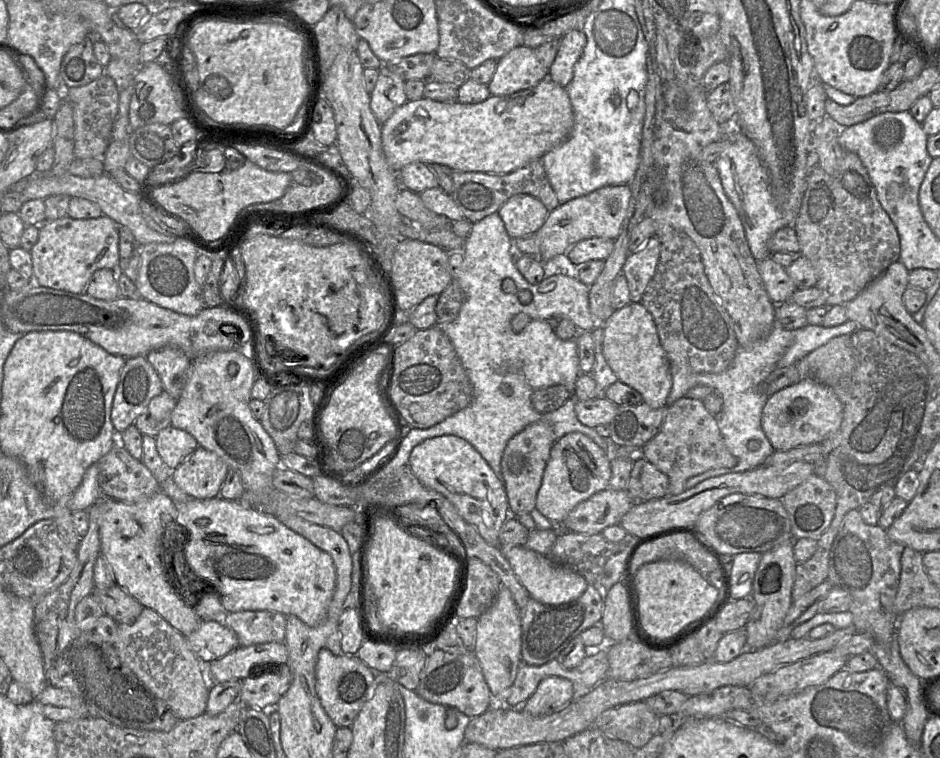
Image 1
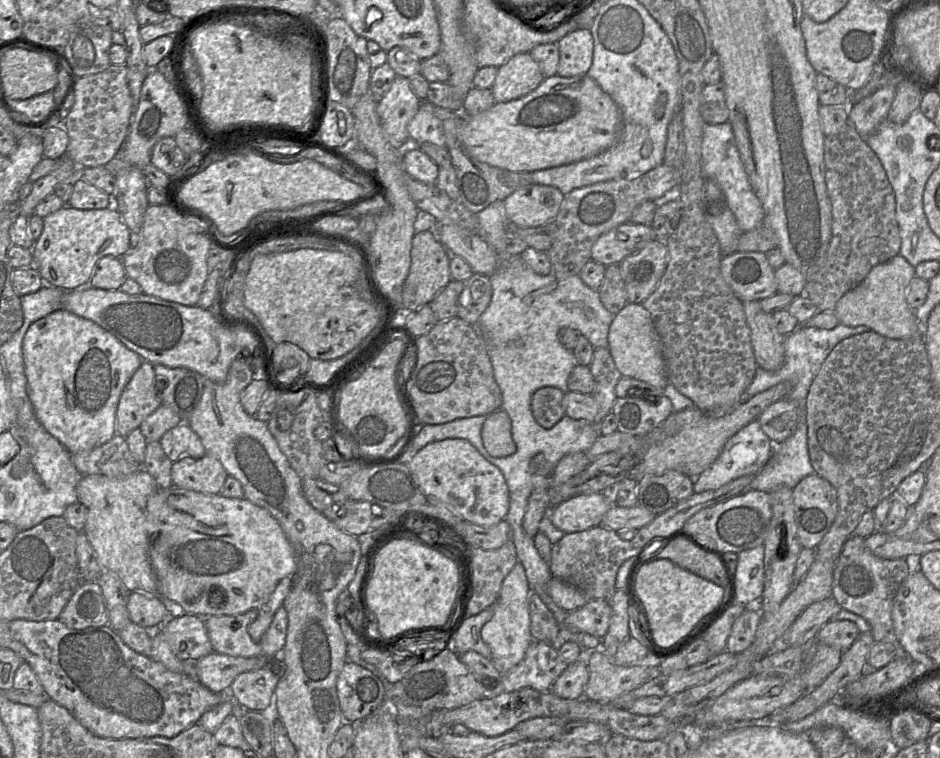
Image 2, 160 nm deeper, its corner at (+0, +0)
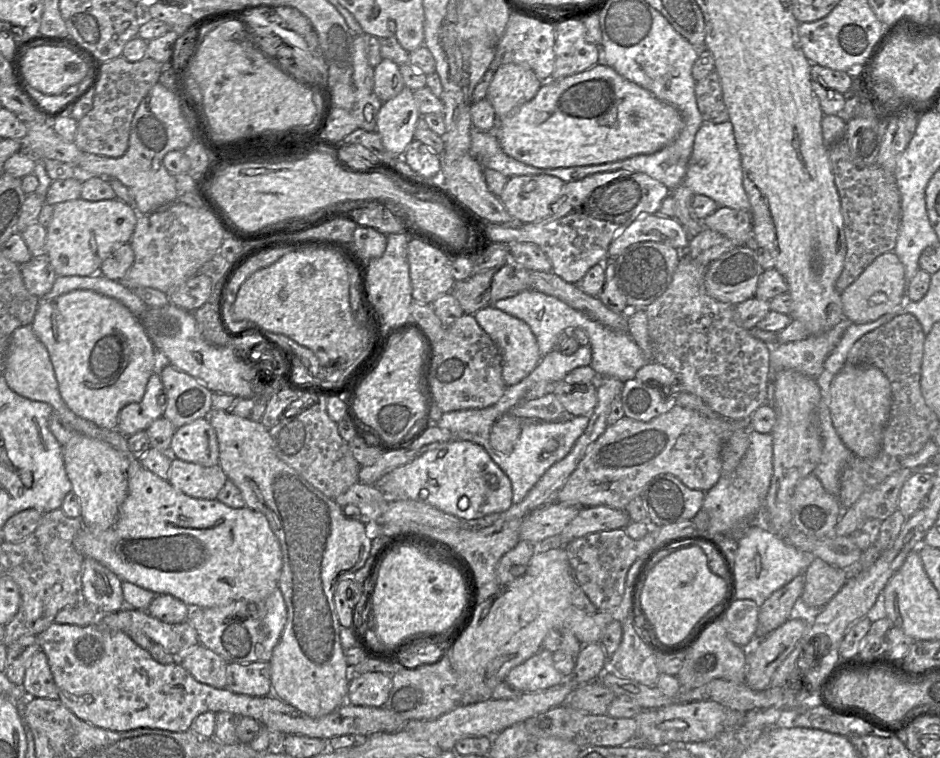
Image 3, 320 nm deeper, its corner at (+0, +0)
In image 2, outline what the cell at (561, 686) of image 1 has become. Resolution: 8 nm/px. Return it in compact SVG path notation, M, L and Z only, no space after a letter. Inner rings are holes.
M585 657L570 664L555 680L550 691L564 699L580 699L583 697L589 679L589 668Z

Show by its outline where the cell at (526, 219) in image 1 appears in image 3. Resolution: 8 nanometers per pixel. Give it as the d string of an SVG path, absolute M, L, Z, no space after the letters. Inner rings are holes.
M545 174L509 177L500 201L514 220L532 223L548 217L565 182Z

